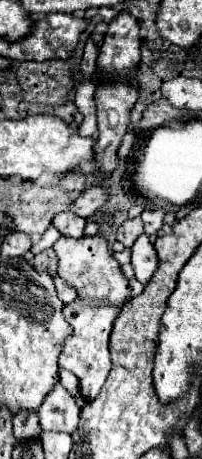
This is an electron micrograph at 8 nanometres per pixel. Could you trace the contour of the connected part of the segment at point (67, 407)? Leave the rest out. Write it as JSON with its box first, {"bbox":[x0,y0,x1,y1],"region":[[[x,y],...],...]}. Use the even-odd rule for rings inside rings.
{"bbox":[38,383,80,433],"region":[[[56,383],[52,393],[48,393],[48,399],[42,403],[38,417],[42,431],[74,433],[78,429],[80,407],[74,397],[60,383]]]}

